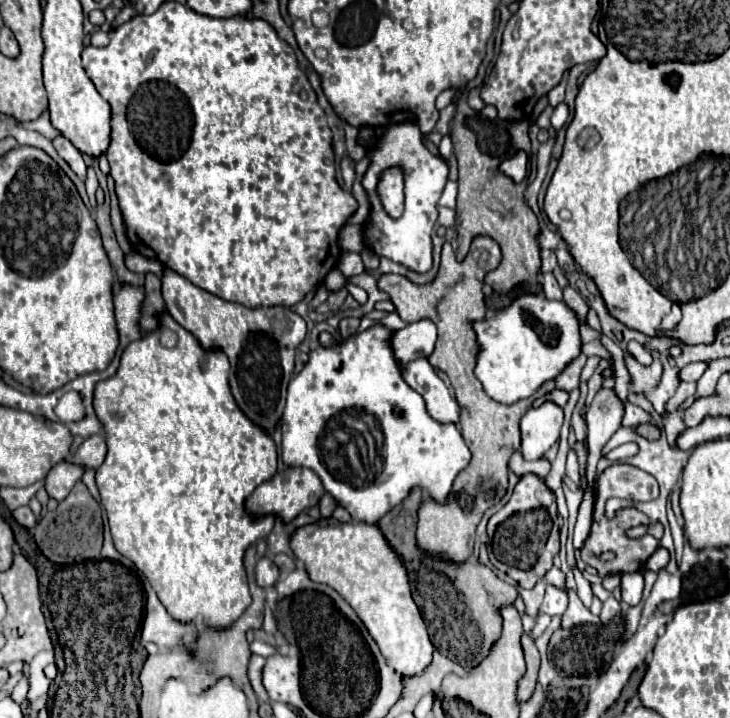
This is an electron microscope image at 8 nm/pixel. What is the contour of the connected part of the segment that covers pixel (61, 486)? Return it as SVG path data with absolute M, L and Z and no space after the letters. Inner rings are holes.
M63 460L57 466L53 466L45 478L45 490L47 490L49 498L55 498L57 502L65 500L73 488L73 484L77 480L81 480L81 476L83 476L83 468L71 464L71 462Z

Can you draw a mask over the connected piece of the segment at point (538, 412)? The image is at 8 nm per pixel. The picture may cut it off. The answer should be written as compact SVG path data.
M545 402L539 408L529 408L521 418L523 426L523 446L519 452L525 460L541 458L559 438L563 424L563 410L555 404Z

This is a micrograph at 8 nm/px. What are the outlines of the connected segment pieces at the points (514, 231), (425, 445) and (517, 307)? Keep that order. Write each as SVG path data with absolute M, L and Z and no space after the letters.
M465 98L457 102L457 112L451 124L453 150L459 162L459 194L457 194L457 260L461 262L467 256L469 244L477 234L491 236L497 240L503 252L501 266L487 276L487 284L495 292L509 292L513 286L525 282L531 274L537 274L541 268L537 232L539 224L531 208L523 200L525 182L515 184L511 178L503 176L497 168L499 162L509 158L517 150L531 152L529 142L529 124L523 122L505 122L489 120L481 112L469 108Z
M375 324L363 332L357 332L353 336L349 336L343 342L337 342L329 348L319 346L315 350L311 350L309 354L309 362L305 364L305 368L289 382L289 390L287 390L287 406L283 410L283 418L281 418L281 430L283 430L283 442L281 442L281 458L287 466L305 466L311 468L323 482L325 490L339 502L339 506L343 506L355 520L359 522L367 522L367 524L375 524L385 512L389 512L389 508L393 508L395 504L401 504L401 500L405 500L405 496L411 492L411 488L421 486L433 500L437 502L445 502L449 492L451 492L451 484L455 480L455 476L469 464L471 460L471 452L467 448L467 444L461 438L461 432L457 428L457 424L443 424L437 422L429 416L427 408L425 408L425 400L421 394L417 394L401 376L401 366L395 358L393 346L391 346L391 338L393 338L395 330L383 326L383 324Z
M523 294L507 308L489 318L471 322L471 326L479 346L475 376L485 392L501 404L515 404L529 398L543 382L555 380L581 354L579 318L575 310L561 300Z

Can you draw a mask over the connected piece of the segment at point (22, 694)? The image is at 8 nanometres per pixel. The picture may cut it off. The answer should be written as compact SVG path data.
M23 676L15 686L15 690L11 692L11 698L17 702L23 702L27 698L27 692L29 692L29 676Z

